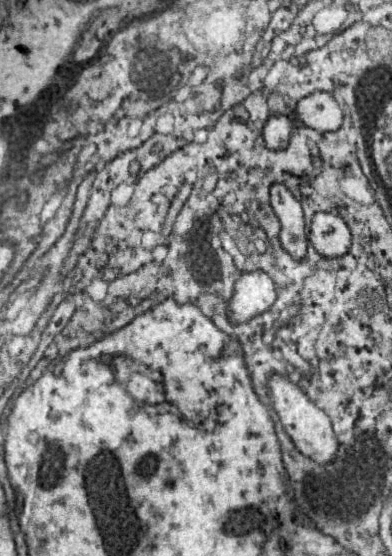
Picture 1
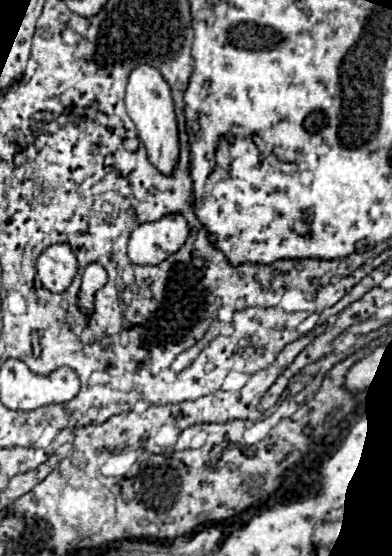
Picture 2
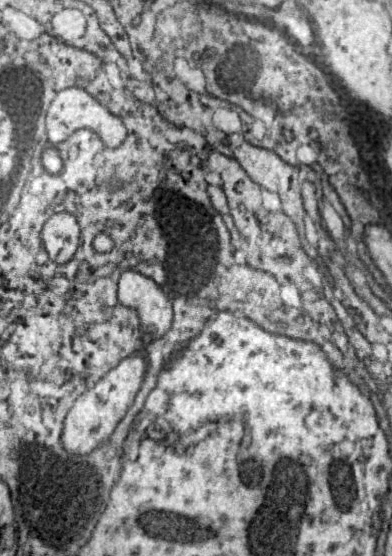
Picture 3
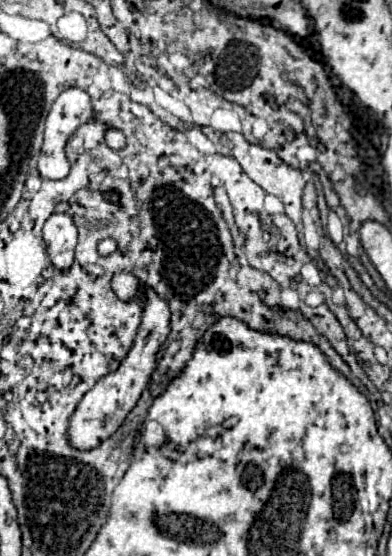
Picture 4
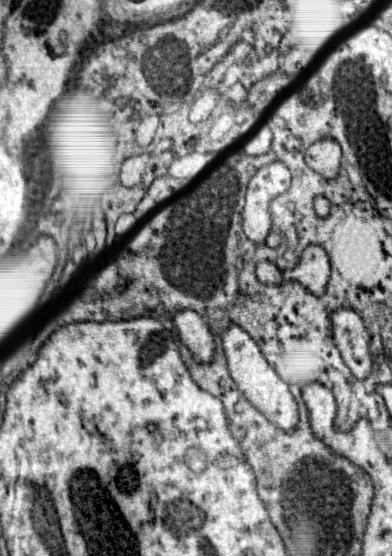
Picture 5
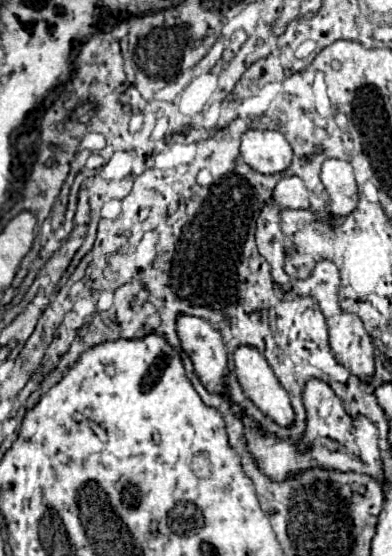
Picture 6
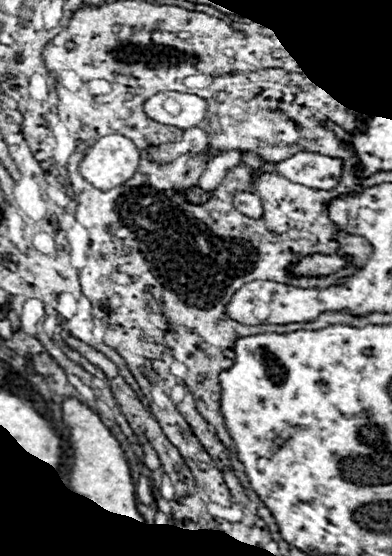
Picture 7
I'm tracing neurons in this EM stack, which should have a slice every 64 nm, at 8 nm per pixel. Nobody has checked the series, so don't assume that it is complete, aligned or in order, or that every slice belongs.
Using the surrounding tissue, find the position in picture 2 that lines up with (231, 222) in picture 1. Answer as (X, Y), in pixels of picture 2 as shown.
(143, 317)

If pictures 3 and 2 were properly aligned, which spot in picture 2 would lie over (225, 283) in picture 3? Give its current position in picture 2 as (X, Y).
(226, 284)

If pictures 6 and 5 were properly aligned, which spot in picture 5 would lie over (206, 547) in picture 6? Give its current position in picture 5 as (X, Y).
(201, 542)

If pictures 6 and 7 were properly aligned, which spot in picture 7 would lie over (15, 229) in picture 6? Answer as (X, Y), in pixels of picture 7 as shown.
(76, 422)

